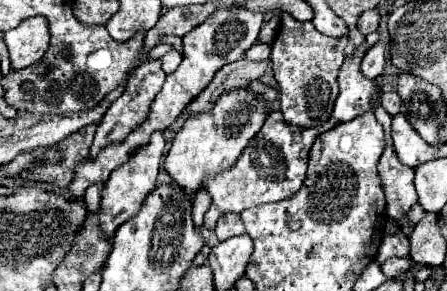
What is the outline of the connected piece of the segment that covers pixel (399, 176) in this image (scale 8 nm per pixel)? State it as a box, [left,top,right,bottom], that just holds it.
[374,106,418,236]

